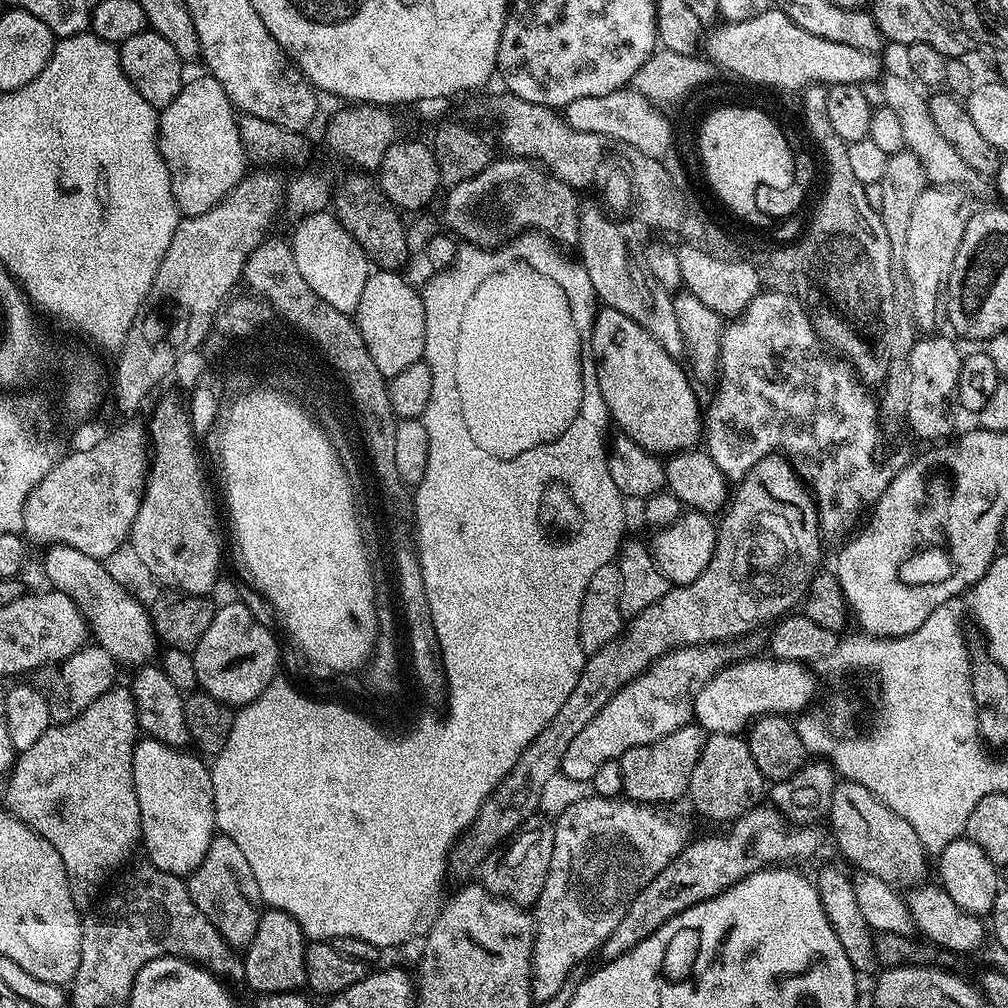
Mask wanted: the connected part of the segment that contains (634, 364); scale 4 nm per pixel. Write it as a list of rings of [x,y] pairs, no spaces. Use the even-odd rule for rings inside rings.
[[[601,307],[599,311],[597,311],[595,320],[591,321],[590,324],[590,333],[592,336],[590,351],[592,351],[593,358],[596,359],[594,375],[598,378],[599,391],[606,402],[606,406],[608,408],[606,412],[610,417],[611,423],[613,420],[613,422],[620,427],[619,431],[623,433],[623,435],[629,436],[634,442],[638,442],[638,446],[642,446],[647,452],[653,454],[675,454],[695,449],[702,440],[702,400],[700,404],[699,398],[696,397],[695,390],[692,389],[693,381],[690,379],[685,365],[681,363],[677,357],[670,355],[670,353],[664,350],[659,342],[657,342],[657,340],[649,334],[649,332],[642,330],[642,326],[638,326],[638,322],[634,322],[630,318],[626,318],[626,314],[622,314],[613,308]]]

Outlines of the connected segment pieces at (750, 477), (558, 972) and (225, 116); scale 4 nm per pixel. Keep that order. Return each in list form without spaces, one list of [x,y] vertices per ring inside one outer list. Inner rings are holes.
[[[780,454],[762,458],[758,466],[750,469],[744,479],[735,485],[723,516],[724,521],[719,521],[716,530],[714,554],[706,570],[702,570],[702,574],[698,574],[694,582],[669,587],[667,594],[658,602],[654,602],[654,606],[646,606],[646,610],[631,617],[617,639],[602,646],[602,650],[591,653],[583,661],[578,683],[572,687],[570,694],[565,696],[562,710],[554,714],[554,722],[550,722],[550,726],[546,726],[546,730],[542,730],[542,734],[538,734],[538,738],[530,742],[514,770],[510,770],[506,779],[492,792],[491,798],[481,806],[480,812],[476,815],[476,823],[470,829],[470,835],[455,849],[454,859],[450,864],[453,873],[457,872],[460,876],[466,875],[467,872],[475,873],[489,852],[505,843],[513,832],[537,815],[536,807],[539,806],[548,783],[558,776],[562,758],[566,758],[566,750],[570,750],[570,742],[574,742],[579,732],[590,726],[594,714],[598,714],[598,710],[602,710],[602,706],[606,706],[606,702],[610,702],[610,698],[614,698],[618,690],[622,690],[631,680],[638,678],[659,656],[673,652],[676,648],[689,648],[695,644],[724,644],[729,642],[728,640],[736,640],[739,636],[762,627],[763,624],[771,625],[780,617],[791,613],[795,609],[792,607],[795,604],[797,607],[803,601],[808,584],[821,567],[822,537],[816,501],[813,500],[808,485],[793,470],[792,463]]]
[[[588,794],[586,798],[580,798],[570,803],[558,816],[555,817],[555,836],[554,851],[550,858],[550,870],[546,878],[546,886],[542,890],[540,899],[536,901],[534,908],[534,923],[536,925],[536,937],[534,938],[534,946],[532,947],[532,998],[537,1005],[546,1002],[550,998],[554,998],[556,994],[567,983],[573,975],[572,971],[587,958],[591,952],[599,953],[604,947],[606,938],[610,938],[610,934],[614,934],[614,926],[618,926],[618,922],[622,922],[626,910],[630,910],[630,906],[634,902],[634,898],[638,898],[638,894],[646,886],[650,886],[650,882],[654,882],[654,878],[660,873],[672,859],[689,843],[688,824],[676,812],[668,812],[667,807],[653,806],[651,804],[638,804],[635,800],[627,798],[609,798],[607,796],[597,796]]]
[[[211,74],[203,75],[197,80],[189,79],[178,98],[158,116],[160,153],[168,164],[176,204],[184,216],[206,214],[206,210],[231,194],[232,187],[244,179],[250,168],[250,157],[240,137],[237,109],[220,83]]]

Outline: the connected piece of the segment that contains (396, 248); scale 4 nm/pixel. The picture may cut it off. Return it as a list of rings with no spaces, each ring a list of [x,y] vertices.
[[[352,174],[344,189],[334,196],[334,215],[345,230],[354,237],[369,261],[380,270],[400,270],[410,260],[407,248],[407,227],[400,221],[401,213],[384,199],[379,187],[367,180],[367,175]]]

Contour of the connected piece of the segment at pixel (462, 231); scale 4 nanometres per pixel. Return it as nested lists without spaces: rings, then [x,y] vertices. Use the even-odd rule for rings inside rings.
[[[493,159],[474,178],[447,189],[442,224],[453,237],[477,248],[498,248],[525,232],[551,236],[561,246],[580,243],[580,205],[577,189],[553,176],[534,160]]]

